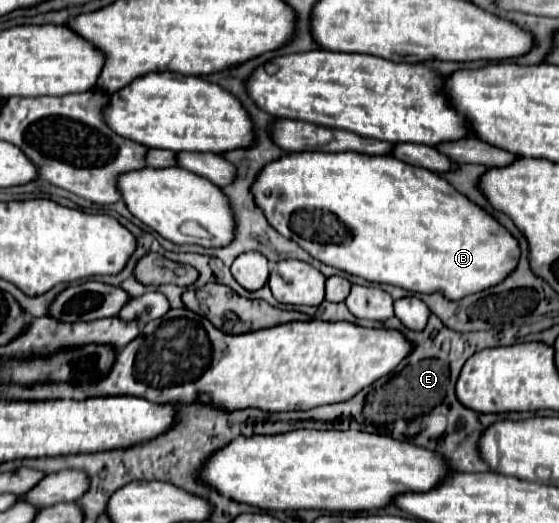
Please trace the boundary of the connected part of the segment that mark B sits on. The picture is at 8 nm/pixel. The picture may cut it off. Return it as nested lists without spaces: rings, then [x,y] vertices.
[[[292,152],[282,156],[280,160],[270,162],[256,178],[254,186],[252,186],[252,194],[258,202],[258,206],[262,206],[262,212],[266,214],[268,222],[286,238],[298,242],[310,256],[314,256],[316,260],[330,264],[342,272],[360,276],[368,282],[378,282],[378,284],[392,284],[392,286],[400,286],[408,292],[416,292],[416,294],[434,294],[440,292],[444,294],[444,298],[448,300],[460,300],[464,296],[476,294],[480,290],[486,290],[490,286],[498,286],[502,280],[506,280],[514,268],[518,266],[520,260],[520,246],[518,240],[496,220],[492,218],[484,208],[480,208],[478,204],[474,204],[472,200],[468,200],[464,194],[460,194],[446,178],[428,172],[426,168],[416,168],[412,164],[406,164],[394,156],[390,158],[366,158],[366,154],[322,154],[322,152]]]

